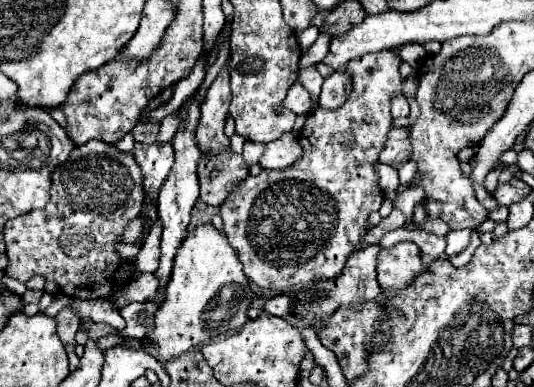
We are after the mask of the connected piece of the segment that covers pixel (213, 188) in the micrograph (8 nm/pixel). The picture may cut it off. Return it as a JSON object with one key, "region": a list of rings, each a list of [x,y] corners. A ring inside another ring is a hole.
{"region":[[[224,150],[218,156],[202,156],[198,164],[200,178],[200,200],[208,206],[218,208],[228,192],[236,188],[248,176],[248,166],[240,154]]]}

